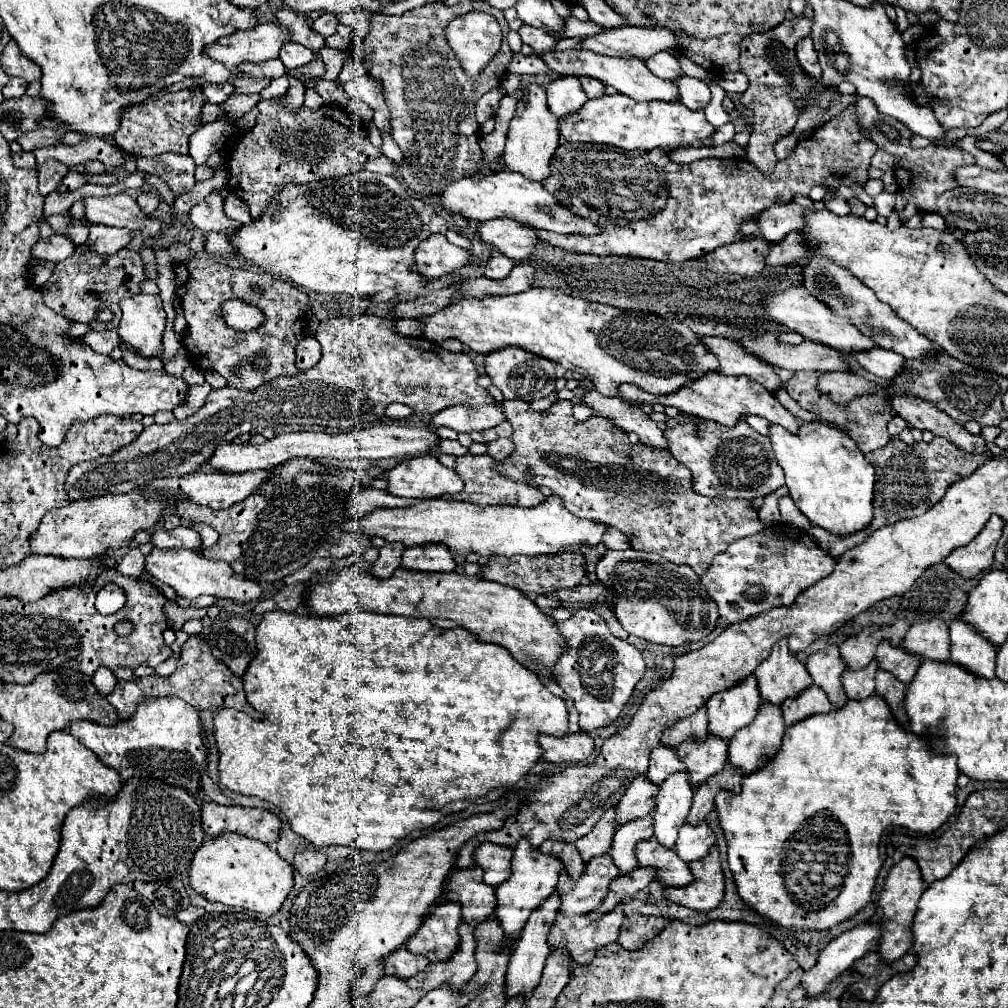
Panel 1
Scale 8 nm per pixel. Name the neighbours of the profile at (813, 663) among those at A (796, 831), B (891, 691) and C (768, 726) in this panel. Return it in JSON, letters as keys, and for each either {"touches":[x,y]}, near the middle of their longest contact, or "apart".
{"A":{"touches":[841,706]},"B":"apart","C":"apart"}

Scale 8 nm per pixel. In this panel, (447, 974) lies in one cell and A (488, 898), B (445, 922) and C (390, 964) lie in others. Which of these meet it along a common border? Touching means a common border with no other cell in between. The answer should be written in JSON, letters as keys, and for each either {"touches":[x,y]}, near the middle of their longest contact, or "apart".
{"A":{"touches":[468,923]},"B":{"touches":[455,948]},"C":{"touches":[419,971]}}

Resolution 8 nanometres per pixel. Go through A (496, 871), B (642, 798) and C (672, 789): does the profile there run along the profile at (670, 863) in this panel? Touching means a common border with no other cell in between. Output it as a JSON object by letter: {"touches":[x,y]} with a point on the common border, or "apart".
{"A":"apart","B":"apart","C":{"touches":[662,843]}}

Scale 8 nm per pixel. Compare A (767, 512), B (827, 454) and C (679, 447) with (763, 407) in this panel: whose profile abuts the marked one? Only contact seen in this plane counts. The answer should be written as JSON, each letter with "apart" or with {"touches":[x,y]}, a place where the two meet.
{"A":"apart","B":{"touches":[785,427]},"C":{"touches":[722,423]}}

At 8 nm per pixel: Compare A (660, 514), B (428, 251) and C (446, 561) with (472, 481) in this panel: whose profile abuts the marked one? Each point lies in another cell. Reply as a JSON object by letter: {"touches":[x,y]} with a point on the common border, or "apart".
{"A":{"touches":[507,475]},"B":"apart","C":"apart"}

